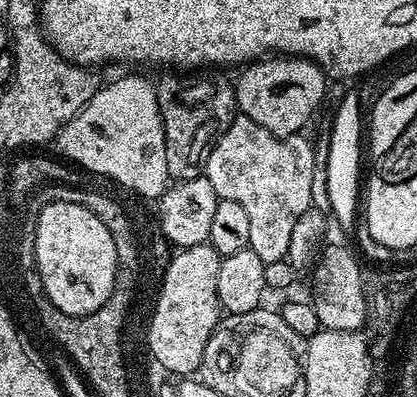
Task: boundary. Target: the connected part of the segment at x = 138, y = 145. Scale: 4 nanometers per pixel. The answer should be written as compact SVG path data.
M119 77L112 85L104 84L89 99L87 106L59 130L57 145L63 148L62 156L68 162L76 161L91 173L100 173L143 197L158 199L163 196L169 185L167 164L165 163L165 131L161 111L157 103L155 85L143 77Z

